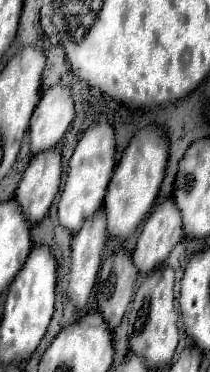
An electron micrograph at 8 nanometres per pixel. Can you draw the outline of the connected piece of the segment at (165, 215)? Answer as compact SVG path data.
M172 199L162 201L146 219L132 253L138 271L152 271L166 261L174 245L182 239L180 209Z

